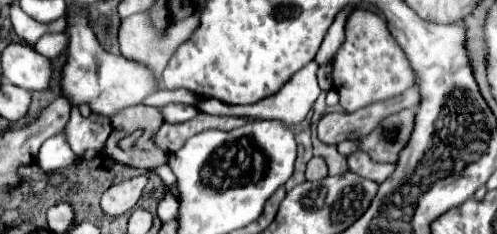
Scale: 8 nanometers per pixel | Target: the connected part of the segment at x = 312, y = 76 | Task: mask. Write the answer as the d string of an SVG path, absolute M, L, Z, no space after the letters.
M310 61L306 67L296 71L284 83L284 87L278 93L274 93L274 95L270 95L270 97L266 97L258 103L252 103L252 105L228 105L228 103L222 103L222 101L214 99L214 97L208 97L208 99L200 99L196 103L196 107L200 107L200 111L210 113L210 115L240 115L240 117L250 117L250 119L280 119L280 121L284 121L286 125L292 127L292 125L306 119L306 115L312 109L316 97L320 95L320 87L316 83L316 71L318 71L318 63Z

